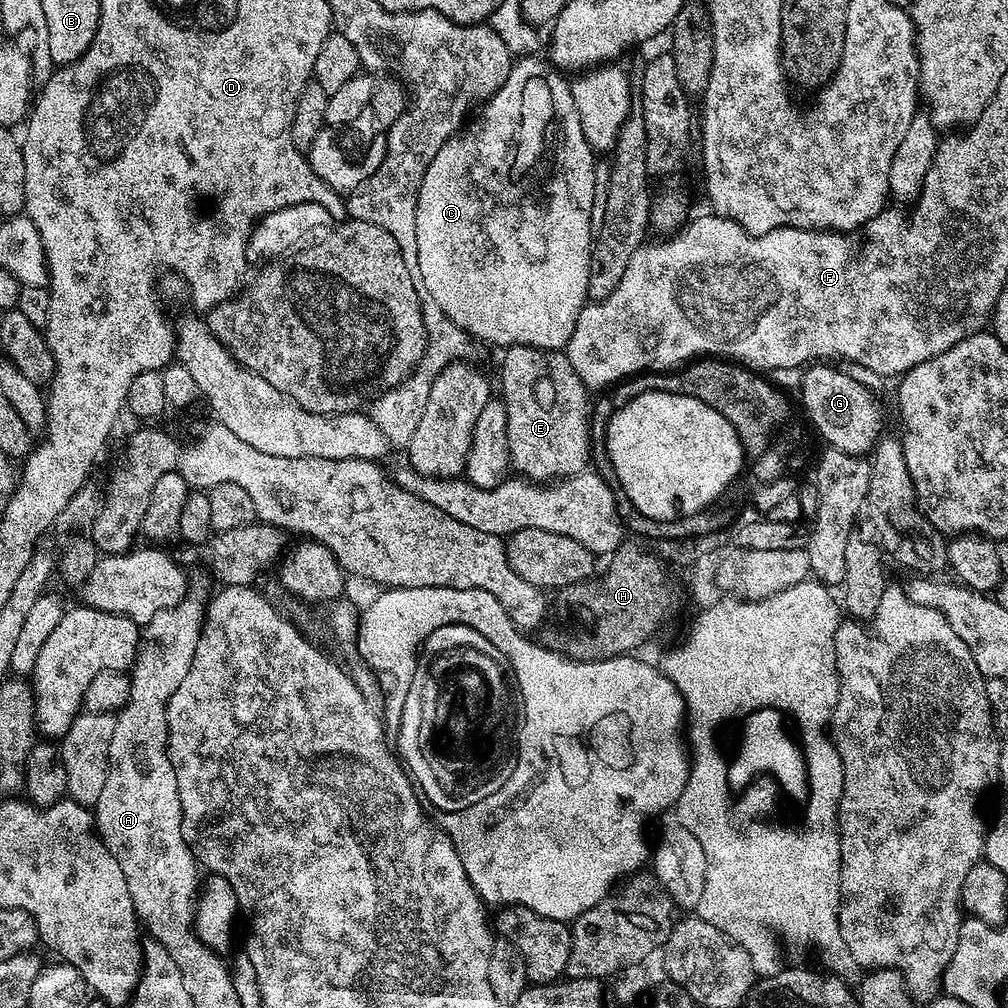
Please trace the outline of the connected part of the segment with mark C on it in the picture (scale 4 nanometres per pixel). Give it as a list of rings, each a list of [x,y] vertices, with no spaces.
[[[531,54],[517,59],[504,85],[483,105],[479,113],[480,120],[473,119],[455,136],[451,136],[442,146],[442,150],[438,150],[438,154],[434,154],[434,162],[430,162],[426,178],[422,178],[422,190],[418,194],[418,280],[423,291],[429,292],[440,309],[462,331],[477,341],[485,340],[488,344],[504,344],[503,346],[521,344],[531,348],[564,350],[568,347],[574,334],[574,326],[588,300],[588,271],[594,239],[592,203],[595,200],[597,203],[598,200],[597,157],[588,145],[586,134],[582,132],[582,122],[569,81],[564,81],[560,77],[563,75],[547,59],[539,60],[538,57],[539,55]]]

